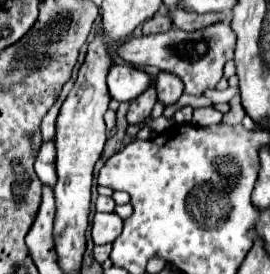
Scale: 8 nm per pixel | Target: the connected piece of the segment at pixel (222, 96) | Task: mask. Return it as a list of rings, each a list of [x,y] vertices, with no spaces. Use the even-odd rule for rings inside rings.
[[[228,87],[224,91],[218,91],[217,89],[207,90],[203,94],[205,97],[208,97],[213,104],[229,102],[235,94],[239,93],[238,87]]]

